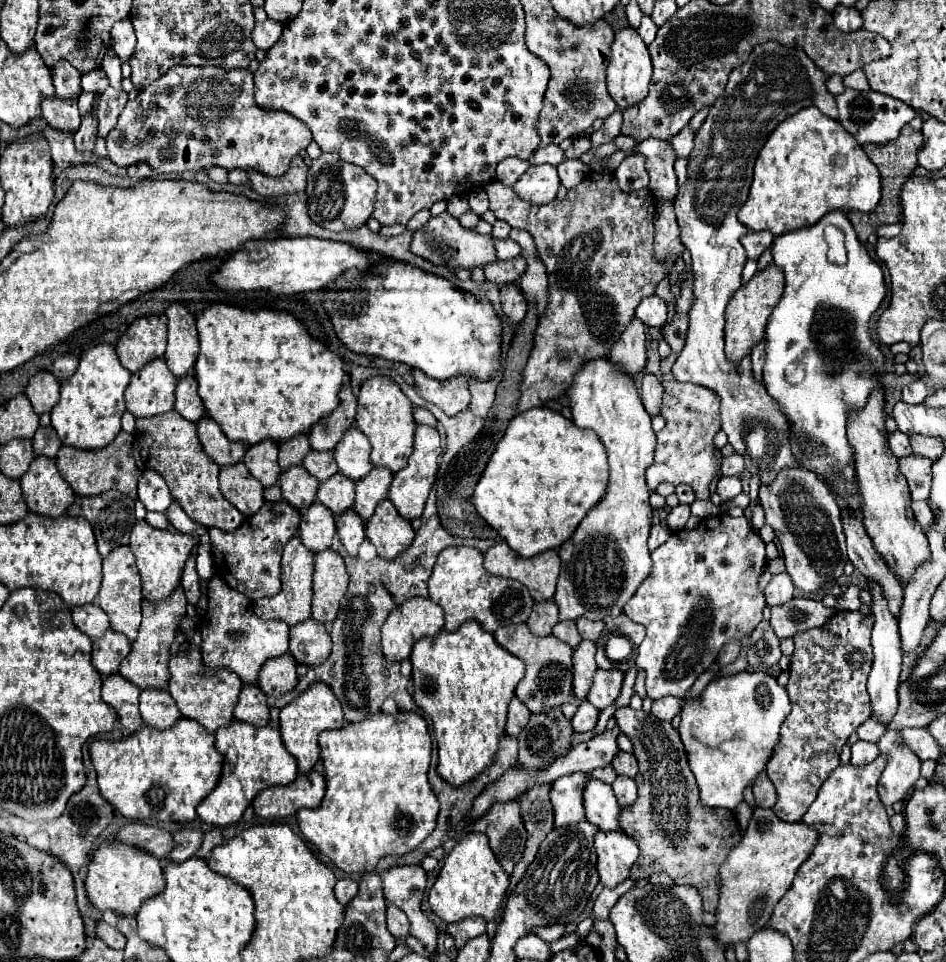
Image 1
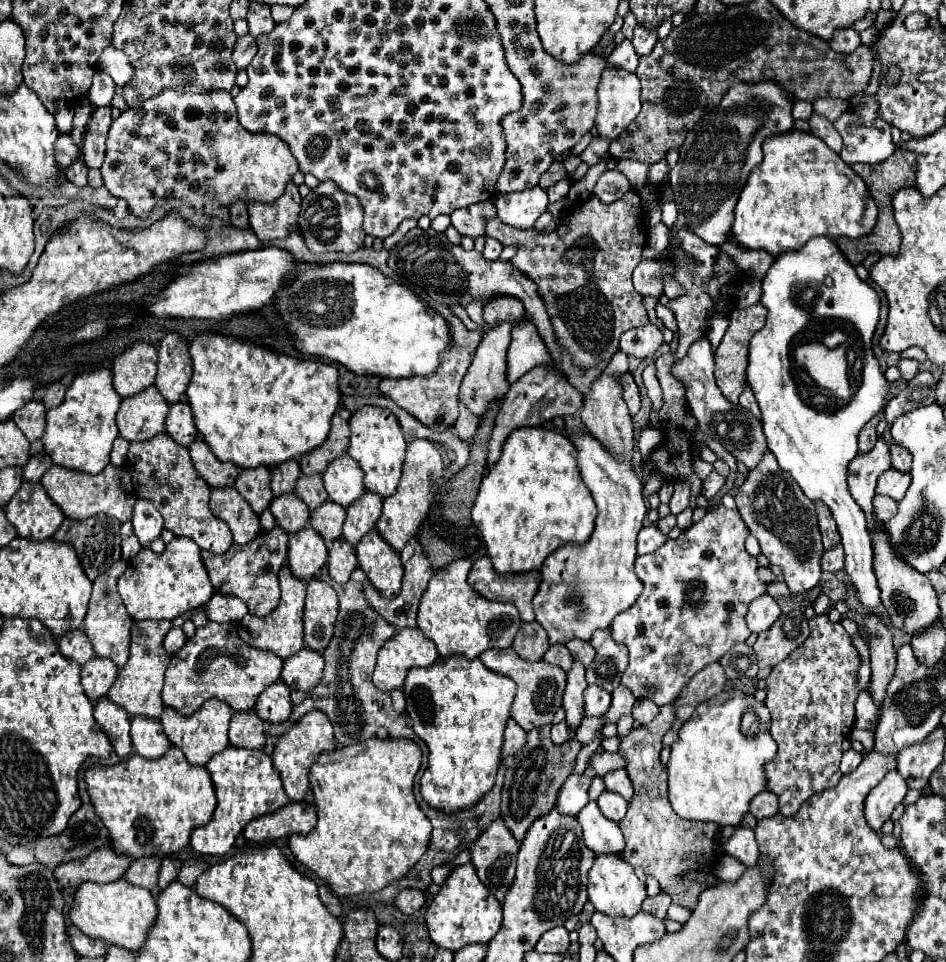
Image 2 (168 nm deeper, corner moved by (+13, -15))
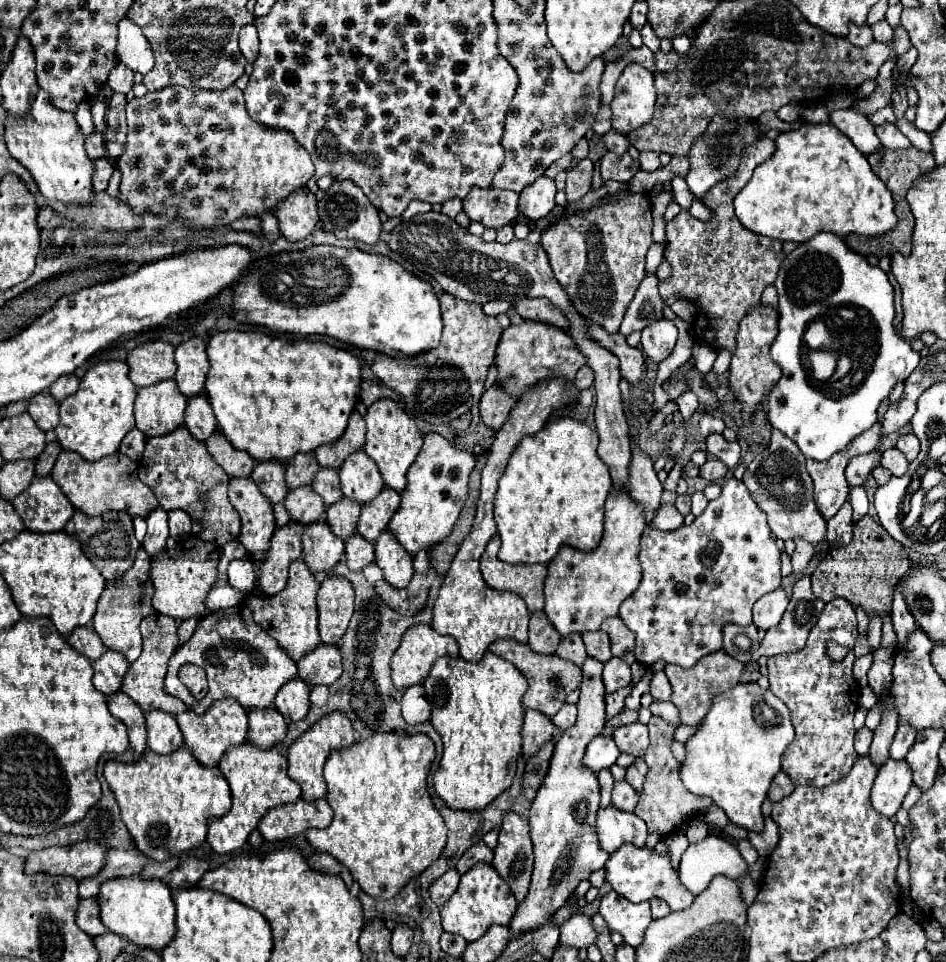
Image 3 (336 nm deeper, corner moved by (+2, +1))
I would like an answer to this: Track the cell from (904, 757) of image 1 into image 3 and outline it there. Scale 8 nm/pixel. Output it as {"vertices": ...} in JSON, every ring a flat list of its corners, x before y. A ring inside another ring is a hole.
{"vertices":[[888,760,872,786,872,806,876,812,892,818,912,786,912,770,906,760]]}

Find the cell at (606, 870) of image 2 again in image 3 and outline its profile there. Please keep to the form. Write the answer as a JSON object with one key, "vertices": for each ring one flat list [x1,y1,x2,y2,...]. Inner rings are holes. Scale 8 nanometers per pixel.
{"vertices":[[622,844,622,848,610,854,604,870,606,870,606,882,620,896,628,898,634,904,650,898,662,898,662,900,668,900,670,910,684,910,694,902,694,896,678,880,678,872,674,872,670,858,658,856,654,850,648,850,646,846,636,848,632,844]]}

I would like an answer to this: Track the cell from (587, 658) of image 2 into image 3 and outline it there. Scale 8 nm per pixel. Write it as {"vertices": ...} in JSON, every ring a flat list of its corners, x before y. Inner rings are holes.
{"vertices":[[602,630,582,632,582,638,584,638,584,644,586,644,588,656,592,656,592,658,596,658,600,662,608,662,612,658,610,640,608,640,606,632,602,632]]}

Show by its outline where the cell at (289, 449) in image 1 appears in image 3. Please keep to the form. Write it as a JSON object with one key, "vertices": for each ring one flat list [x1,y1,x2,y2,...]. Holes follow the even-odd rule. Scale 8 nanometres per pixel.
{"vertices":[[314,452,308,454,296,454,288,464,286,464,286,484,288,488,298,488,306,486,312,482,314,474,318,472,318,462]]}

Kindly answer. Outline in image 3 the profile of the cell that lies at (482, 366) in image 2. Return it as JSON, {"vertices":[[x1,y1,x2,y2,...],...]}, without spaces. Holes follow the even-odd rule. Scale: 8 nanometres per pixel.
{"vertices":[[494,384,482,394,482,400,478,404,480,418,488,428,496,432,506,422,514,404,516,400,512,400,512,396,508,396,500,384]]}

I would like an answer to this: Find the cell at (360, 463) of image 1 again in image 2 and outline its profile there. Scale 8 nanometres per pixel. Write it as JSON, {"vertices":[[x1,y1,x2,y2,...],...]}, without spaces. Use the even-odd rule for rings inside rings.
{"vertices":[[349,454,339,456,337,460,333,460,333,464,329,464,323,474,323,482,329,500,341,504,343,508,351,506,367,492,363,484,363,472]]}

